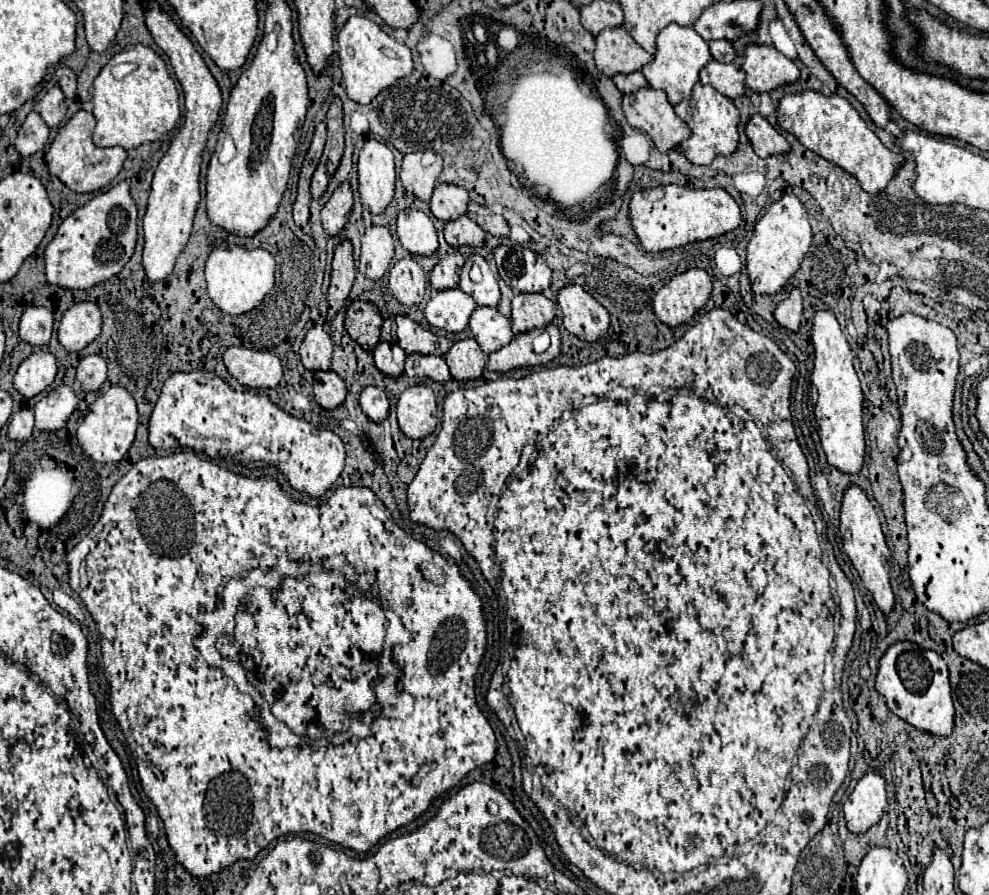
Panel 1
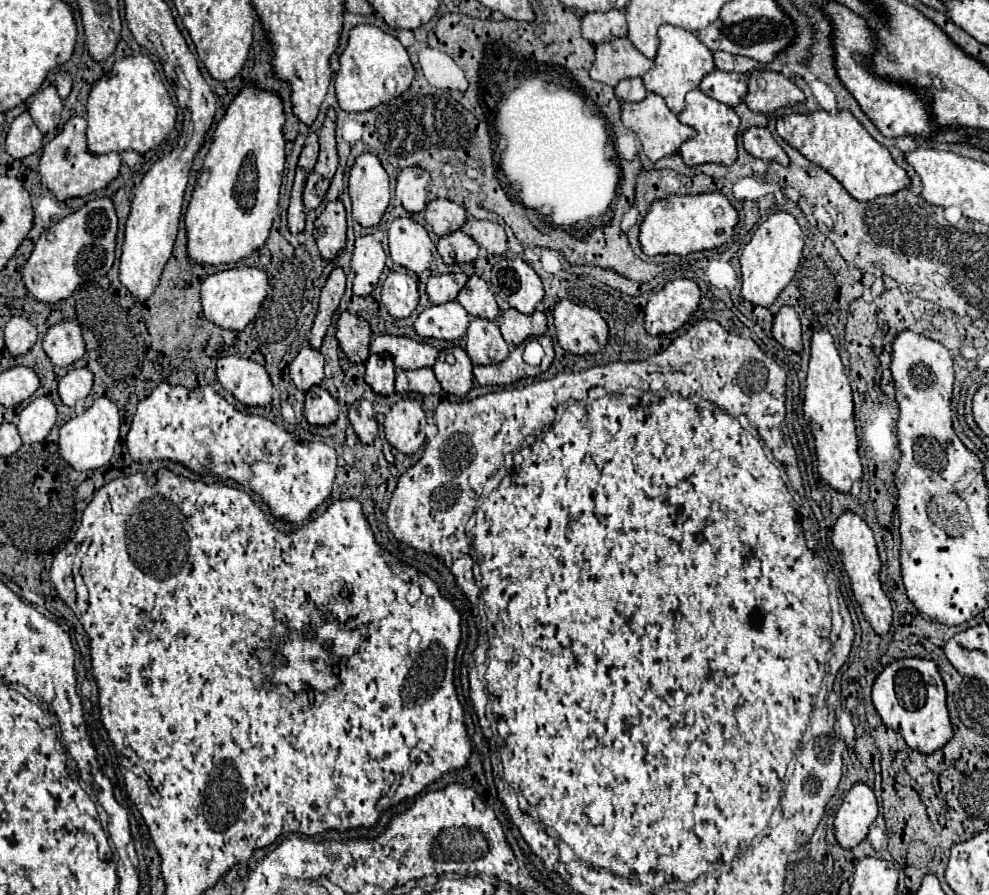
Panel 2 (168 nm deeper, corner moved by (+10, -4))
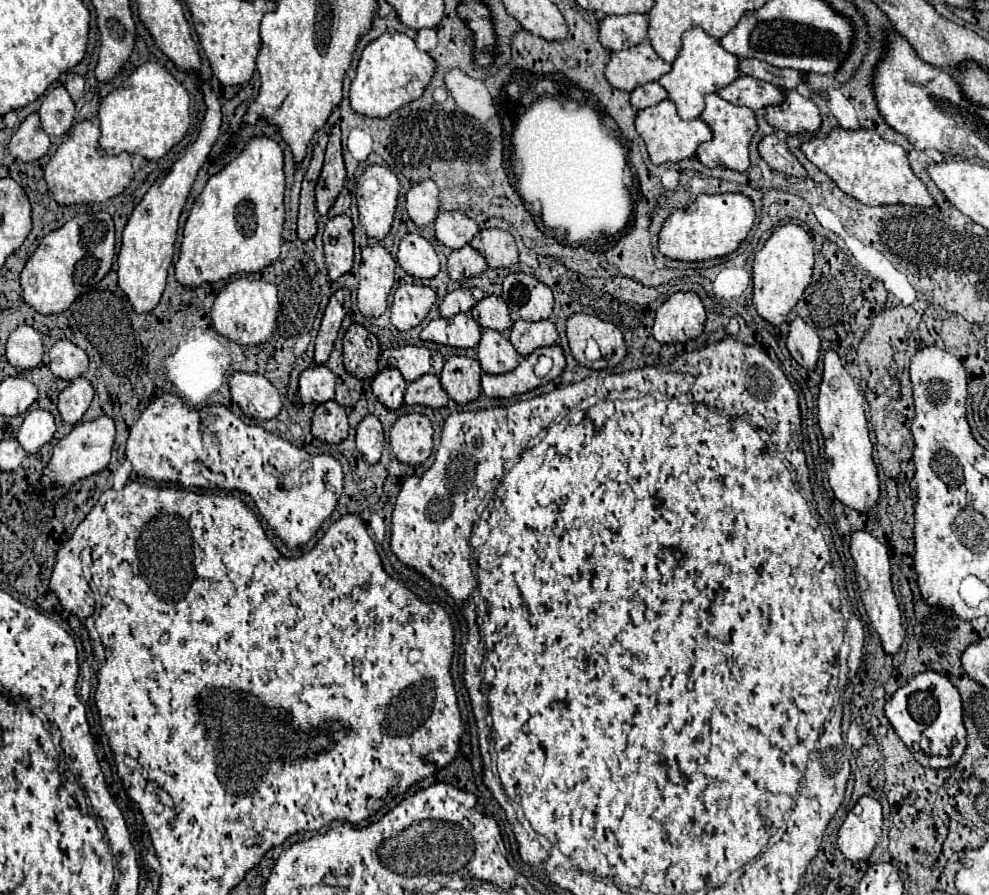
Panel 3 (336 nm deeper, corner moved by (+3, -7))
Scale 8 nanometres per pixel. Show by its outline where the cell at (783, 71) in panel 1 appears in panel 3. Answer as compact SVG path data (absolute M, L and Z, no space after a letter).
M783 89L783 95L785 101L781 105L765 107L765 121L789 135L819 131L821 117L817 105L795 89Z

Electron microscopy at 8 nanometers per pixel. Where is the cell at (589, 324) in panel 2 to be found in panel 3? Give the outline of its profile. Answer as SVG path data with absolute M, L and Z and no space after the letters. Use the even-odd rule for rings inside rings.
M575 313L567 319L567 339L571 353L577 363L583 367L591 369L605 369L605 367L615 367L627 353L625 341L621 331L609 323L603 321L595 315L585 315L585 313ZM587 339L595 339L599 349L601 349L601 361L589 361L585 359L585 343Z

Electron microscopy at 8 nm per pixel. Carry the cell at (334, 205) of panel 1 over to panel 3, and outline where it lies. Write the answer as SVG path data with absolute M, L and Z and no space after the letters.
M347 215L333 217L325 225L325 231L323 231L325 263L327 263L331 281L345 275L353 265L353 233L351 233L351 229L353 229L353 223Z

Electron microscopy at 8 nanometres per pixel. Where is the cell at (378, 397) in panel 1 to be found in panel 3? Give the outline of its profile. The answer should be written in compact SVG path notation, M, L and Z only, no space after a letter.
M367 415L357 425L357 449L367 457L367 463L377 463L385 445L381 421L375 415Z

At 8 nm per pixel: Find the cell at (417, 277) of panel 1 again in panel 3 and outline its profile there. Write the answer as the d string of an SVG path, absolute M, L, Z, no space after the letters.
M403 283L393 295L391 305L391 323L399 331L407 331L415 325L419 325L429 309L433 307L437 295L431 287L415 285L415 283Z

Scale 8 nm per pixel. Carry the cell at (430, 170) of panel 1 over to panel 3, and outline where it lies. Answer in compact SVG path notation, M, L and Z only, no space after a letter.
M423 181L407 191L407 213L415 225L425 227L435 221L439 209L439 191L433 181Z

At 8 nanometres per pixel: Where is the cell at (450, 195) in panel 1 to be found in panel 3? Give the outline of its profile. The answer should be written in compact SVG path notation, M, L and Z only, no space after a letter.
M439 211L435 219L437 239L449 249L461 249L463 245L471 243L477 231L477 223L461 211Z

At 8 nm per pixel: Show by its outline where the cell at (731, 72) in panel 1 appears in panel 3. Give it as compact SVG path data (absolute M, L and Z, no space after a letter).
M739 75L733 83L719 89L717 95L733 105L743 105L753 111L759 111L773 103L781 103L779 87L775 87L767 81L755 79L755 77L747 77L747 75Z

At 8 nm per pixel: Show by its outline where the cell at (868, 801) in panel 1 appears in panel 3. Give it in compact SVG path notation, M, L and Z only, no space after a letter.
M863 795L847 813L839 833L837 847L851 861L869 859L883 827L881 803L875 797Z

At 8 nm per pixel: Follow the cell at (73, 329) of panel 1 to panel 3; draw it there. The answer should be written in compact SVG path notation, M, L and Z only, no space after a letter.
M69 339L57 341L49 351L49 359L51 359L51 371L59 379L75 379L83 375L89 365L87 353Z

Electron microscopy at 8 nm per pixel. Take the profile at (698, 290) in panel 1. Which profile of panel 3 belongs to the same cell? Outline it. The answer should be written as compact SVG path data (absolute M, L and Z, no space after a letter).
M677 291L657 309L653 337L659 343L685 343L701 335L703 323L705 307L701 297L691 291Z

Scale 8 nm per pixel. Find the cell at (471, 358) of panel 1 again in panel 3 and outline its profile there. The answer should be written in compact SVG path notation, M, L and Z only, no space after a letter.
M449 357L439 377L447 395L459 405L465 405L477 399L481 393L481 385L479 385L481 367L475 359Z

